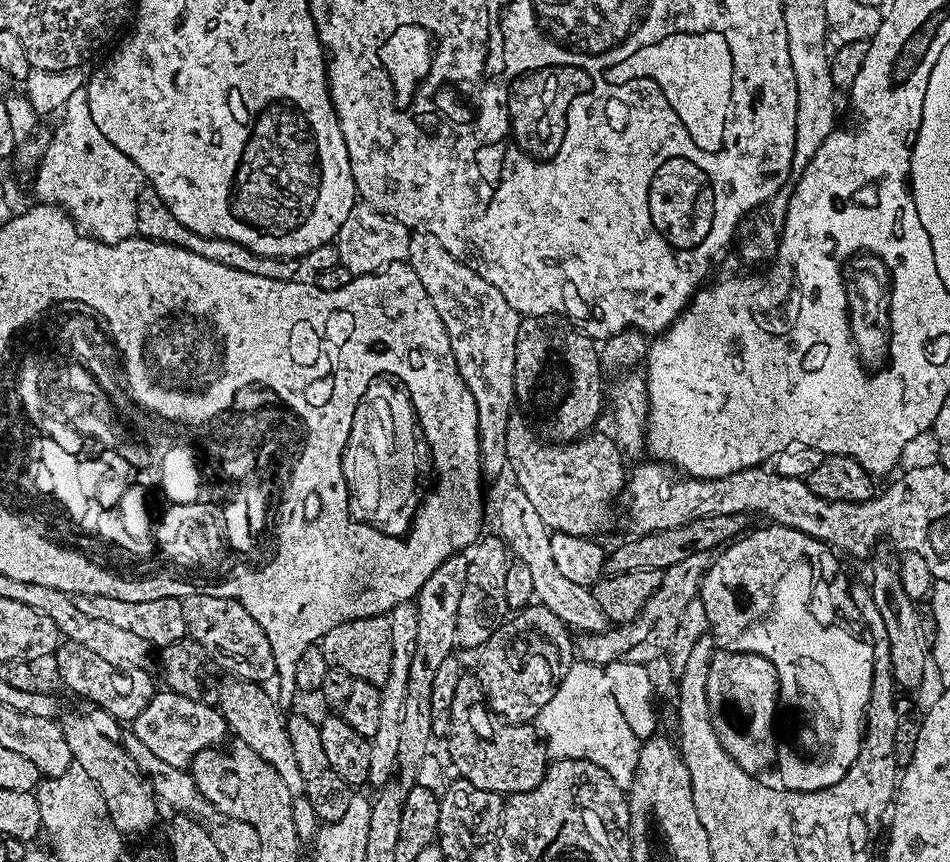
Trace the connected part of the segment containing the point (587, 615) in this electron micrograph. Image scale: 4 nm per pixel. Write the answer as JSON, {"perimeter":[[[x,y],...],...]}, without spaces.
{"perimeter":[[[509,486],[504,492],[504,497],[500,500],[500,505],[496,508],[496,524],[498,534],[507,543],[511,555],[515,559],[521,560],[531,571],[531,578],[534,581],[535,599],[546,606],[553,614],[558,614],[562,622],[567,624],[569,629],[577,633],[604,632],[610,622],[606,614],[602,614],[602,606],[594,598],[591,587],[578,585],[570,582],[562,576],[554,564],[554,557],[551,553],[551,536],[553,531],[542,522],[537,508],[526,498],[526,493],[522,489]]]}

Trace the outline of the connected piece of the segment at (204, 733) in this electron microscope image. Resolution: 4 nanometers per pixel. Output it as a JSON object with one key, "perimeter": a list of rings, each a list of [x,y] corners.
{"perimeter":[[[157,691],[138,718],[131,721],[131,735],[150,749],[150,754],[170,762],[170,766],[187,769],[193,758],[202,750],[223,745],[224,736],[229,735],[228,723],[219,707],[203,704],[203,699],[179,696],[177,692]]]}

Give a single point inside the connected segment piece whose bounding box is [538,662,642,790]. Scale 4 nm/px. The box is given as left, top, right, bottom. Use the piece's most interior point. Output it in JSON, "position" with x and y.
{"position":[582,722]}

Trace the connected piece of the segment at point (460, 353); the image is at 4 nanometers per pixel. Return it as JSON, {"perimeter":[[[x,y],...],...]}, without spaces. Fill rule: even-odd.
{"perimeter":[[[419,230],[412,232],[410,254],[406,263],[412,267],[414,274],[418,274],[426,294],[430,294],[430,302],[434,310],[438,310],[438,318],[442,318],[442,326],[446,326],[446,334],[450,338],[452,358],[456,362],[456,369],[462,374],[476,403],[478,434],[480,435],[480,463],[487,475],[489,472],[490,475],[496,476],[500,471],[505,471],[508,463],[506,426],[514,415],[512,404],[517,403],[514,386],[514,354],[522,317],[514,310],[514,306],[510,306],[510,302],[506,302],[506,298],[502,298],[502,290],[498,290],[498,286],[490,286],[490,282],[486,282],[486,278],[482,278],[475,268],[454,258],[454,254],[450,254],[450,250],[446,250],[446,246],[442,246],[442,242],[434,238],[434,234]]]}

